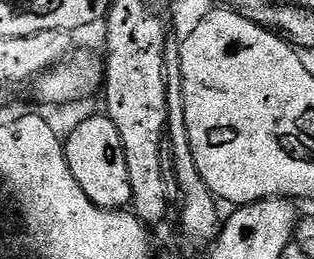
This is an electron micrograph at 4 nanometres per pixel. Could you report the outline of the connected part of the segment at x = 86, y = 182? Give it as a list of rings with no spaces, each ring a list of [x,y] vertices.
[[[108,115],[89,117],[81,121],[64,138],[67,167],[71,167],[71,175],[75,175],[75,183],[83,187],[87,199],[101,209],[124,210],[131,202],[131,183],[127,179],[127,159],[123,155],[123,139],[119,139],[119,131],[115,131],[115,123],[111,123]]]

